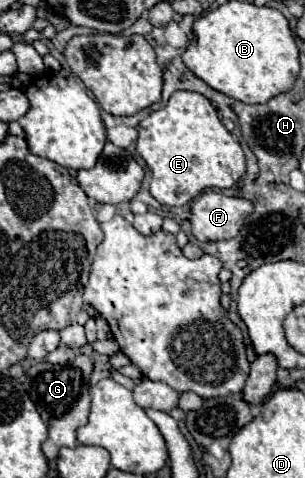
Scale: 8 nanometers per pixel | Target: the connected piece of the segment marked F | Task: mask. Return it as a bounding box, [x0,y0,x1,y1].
[191,190,253,242]

